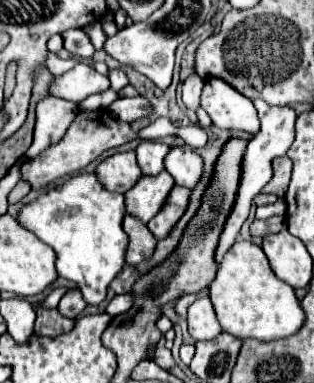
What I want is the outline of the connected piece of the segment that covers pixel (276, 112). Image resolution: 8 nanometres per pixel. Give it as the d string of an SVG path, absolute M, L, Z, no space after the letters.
M255 99L253 101L257 113L259 113L259 119L261 119L261 129L259 133L249 141L247 145L247 151L245 151L245 159L243 159L243 175L241 175L241 185L239 185L239 193L237 193L237 201L235 201L235 207L225 223L225 229L221 233L221 241L219 241L219 247L217 247L217 253L215 253L215 259L221 259L229 249L231 245L235 243L239 231L241 231L241 225L243 221L247 219L249 215L249 207L253 203L253 197L269 183L271 179L271 159L273 157L279 157L279 155L285 155L287 149L291 147L291 141L295 139L295 129L293 129L293 113L289 107L271 107L267 105L265 101L259 101Z

